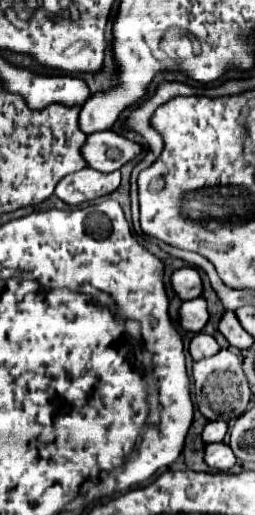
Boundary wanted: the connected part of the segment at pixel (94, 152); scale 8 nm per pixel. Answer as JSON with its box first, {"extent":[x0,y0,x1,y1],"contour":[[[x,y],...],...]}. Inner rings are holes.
{"extent":[81,130,141,172],"contour":[[[111,130],[89,134],[81,148],[87,168],[93,168],[97,172],[115,172],[131,158],[135,158],[139,152],[141,152],[139,144]]]}

